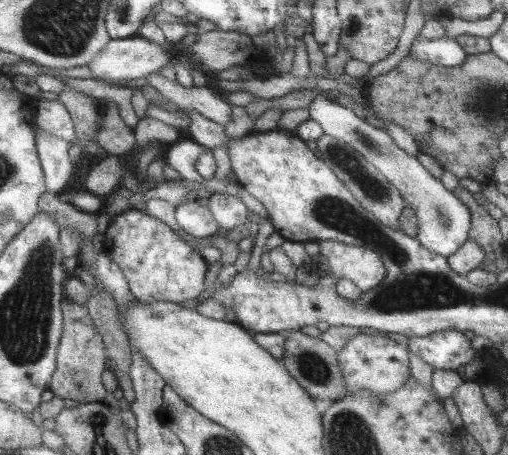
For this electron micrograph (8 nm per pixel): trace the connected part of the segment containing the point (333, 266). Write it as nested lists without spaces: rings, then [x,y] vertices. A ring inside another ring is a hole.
[[[322,240],[319,253],[328,261],[328,273],[322,281],[350,280],[361,292],[374,288],[385,278],[385,266],[377,252],[368,247],[352,246],[337,240]]]

